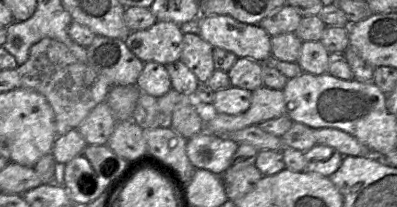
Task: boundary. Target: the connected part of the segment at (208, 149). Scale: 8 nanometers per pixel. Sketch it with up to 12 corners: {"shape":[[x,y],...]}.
{"shape":[[201,132],[187,140],[196,169],[222,176],[238,143]]}

